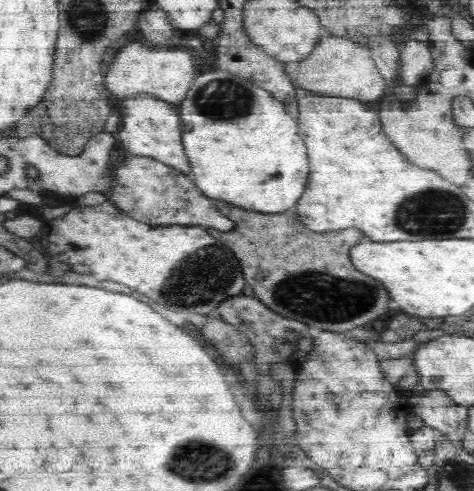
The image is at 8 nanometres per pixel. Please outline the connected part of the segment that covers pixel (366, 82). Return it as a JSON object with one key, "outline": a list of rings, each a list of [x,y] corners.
{"outline":[[[336,33],[320,37],[312,52],[299,63],[299,73],[295,74],[293,81],[301,88],[318,95],[344,96],[369,103],[382,98],[389,86],[372,60],[370,49]]]}

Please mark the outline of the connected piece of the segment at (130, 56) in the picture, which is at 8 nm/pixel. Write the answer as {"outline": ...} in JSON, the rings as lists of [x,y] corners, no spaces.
{"outline":[[[145,41],[130,42],[120,48],[105,72],[105,87],[119,99],[138,92],[151,92],[162,100],[180,103],[198,72],[188,51],[182,46],[148,45]]]}

